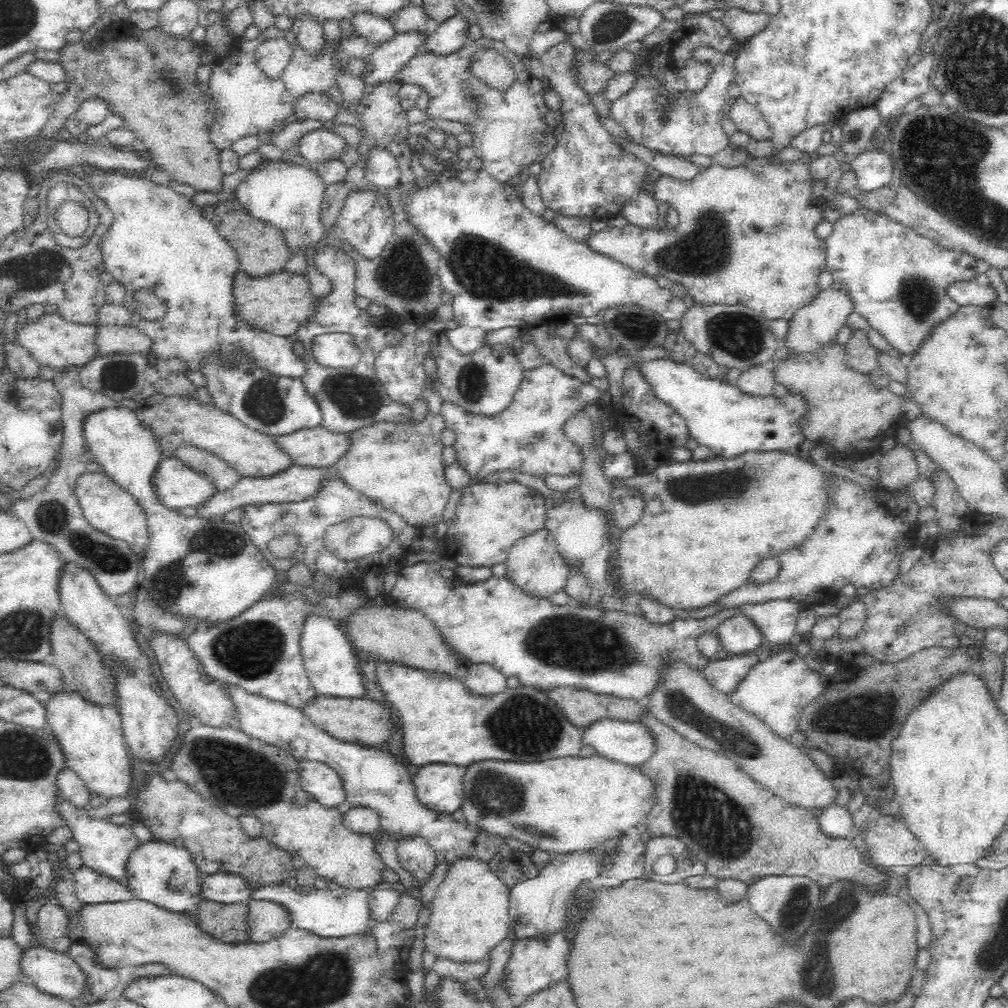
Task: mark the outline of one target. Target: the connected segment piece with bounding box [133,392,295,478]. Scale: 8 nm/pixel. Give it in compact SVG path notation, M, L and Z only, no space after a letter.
M154 392L148 398L137 401L133 410L138 421L153 430L164 457L174 457L175 448L184 442L216 453L218 457L229 462L242 477L270 478L295 465L292 455L277 444L274 435L264 434L251 426L246 426L214 404L195 398L164 396Z

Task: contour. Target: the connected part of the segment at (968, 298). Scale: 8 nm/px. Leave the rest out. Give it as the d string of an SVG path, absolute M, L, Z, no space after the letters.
M975 278L967 282L955 283L949 287L950 297L960 306L990 306L998 296L994 288L984 279Z

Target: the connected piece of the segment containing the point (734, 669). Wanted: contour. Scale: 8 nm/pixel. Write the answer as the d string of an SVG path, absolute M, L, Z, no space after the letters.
M754 652L730 655L724 660L710 661L702 676L717 690L730 694L734 692L758 662L764 659L766 658L760 658L760 654L754 654Z

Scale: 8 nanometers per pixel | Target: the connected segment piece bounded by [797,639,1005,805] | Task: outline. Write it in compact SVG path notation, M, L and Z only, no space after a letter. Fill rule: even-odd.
M981 639L975 646L943 648L934 646L912 654L906 660L896 663L882 662L872 670L866 667L849 668L844 674L836 673L830 678L825 690L807 704L801 712L797 731L804 734L804 751L818 750L840 758L840 766L852 768L856 774L870 778L870 786L859 786L870 804L882 805L893 802L895 788L890 784L888 770L878 766L889 766L891 742L901 729L910 709L930 694L936 686L946 682L952 674L969 671L980 674L990 693L998 696L1003 686L1004 660L990 653ZM876 768L876 770L872 770Z

